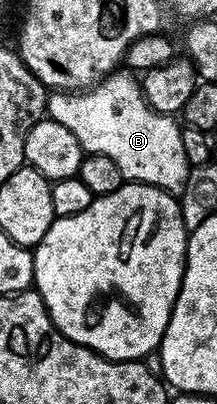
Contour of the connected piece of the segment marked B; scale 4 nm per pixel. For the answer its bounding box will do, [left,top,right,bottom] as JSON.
[46,71,192,196]

